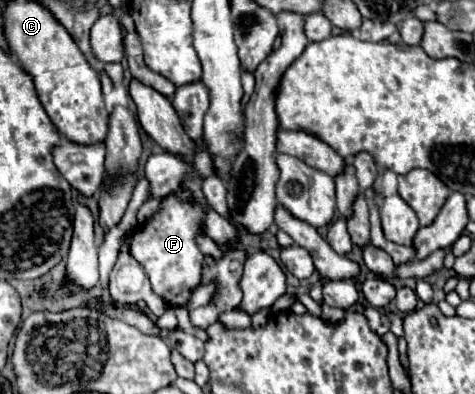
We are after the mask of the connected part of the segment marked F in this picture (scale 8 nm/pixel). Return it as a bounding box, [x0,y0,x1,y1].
[131,178,205,306]

